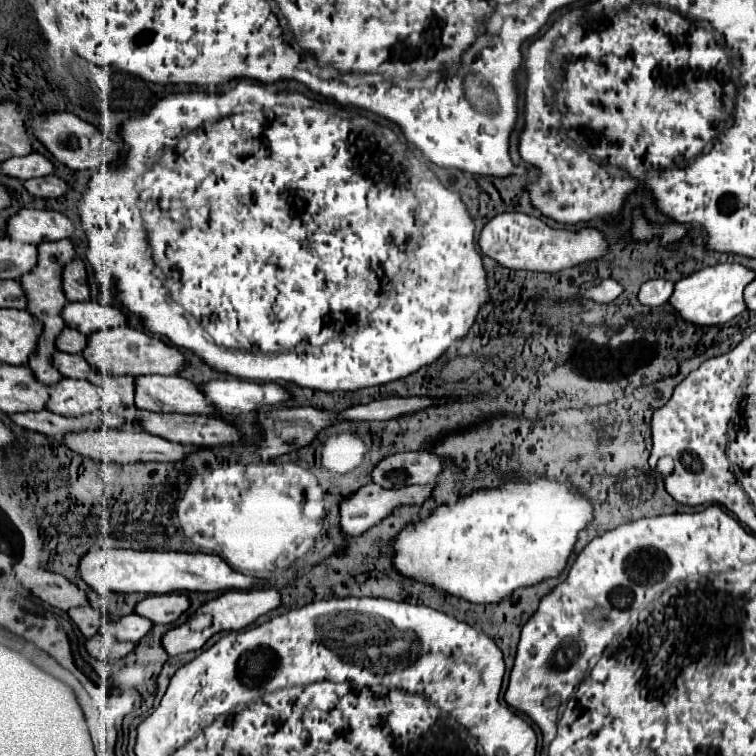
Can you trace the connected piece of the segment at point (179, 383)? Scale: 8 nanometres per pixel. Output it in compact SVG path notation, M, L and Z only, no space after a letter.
M135 376L135 406L149 412L221 416L207 404L203 392L181 376Z

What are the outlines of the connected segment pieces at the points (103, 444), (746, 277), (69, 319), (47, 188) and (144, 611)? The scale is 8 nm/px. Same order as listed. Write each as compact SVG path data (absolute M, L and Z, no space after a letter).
M99 428L99 430L77 430L69 432L61 438L61 442L87 458L101 460L101 462L117 462L117 464L129 464L129 462L167 462L167 460L181 460L185 458L193 448L191 446L181 446L175 442L169 442L159 436L151 436L141 430L127 430L127 428Z
M715 264L679 280L675 284L675 292L669 304L685 322L691 322L695 326L725 324L745 310L743 288L753 278L755 278L755 272L749 268L743 268L741 264Z
M91 300L91 302L69 302L61 318L65 320L65 326L75 328L77 332L89 336L91 332L113 328L119 324L125 324L125 316L119 308Z
M41 176L41 178L29 178L23 182L25 190L37 198L57 198L67 192L67 184L61 178L55 176Z
M185 594L147 596L135 606L135 614L151 620L153 624L173 624L189 608Z

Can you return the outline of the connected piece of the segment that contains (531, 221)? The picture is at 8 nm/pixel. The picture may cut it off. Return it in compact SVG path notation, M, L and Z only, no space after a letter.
M505 212L489 220L481 232L479 246L483 254L491 256L505 268L535 270L535 272L559 272L563 268L571 268L587 260L595 260L603 256L607 250L605 238L601 236L601 232L593 228L585 228L581 232L553 230L545 226L545 222L541 222L539 218L519 212Z

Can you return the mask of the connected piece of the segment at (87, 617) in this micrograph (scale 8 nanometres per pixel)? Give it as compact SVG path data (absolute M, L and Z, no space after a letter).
M79 606L79 608L71 608L67 614L77 624L77 628L81 630L81 634L85 638L91 638L99 632L99 626L101 626L101 612L99 610L91 608L91 606Z

